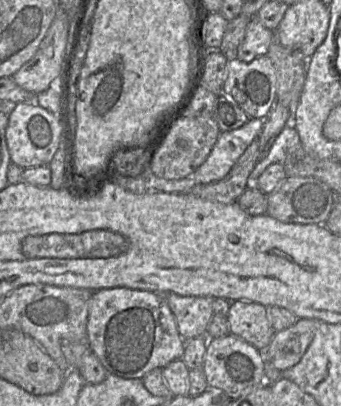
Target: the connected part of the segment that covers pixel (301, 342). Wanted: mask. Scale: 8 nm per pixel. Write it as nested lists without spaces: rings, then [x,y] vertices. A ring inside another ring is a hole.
[[[300,318],[289,328],[275,332],[263,352],[265,360],[281,372],[298,364],[312,342],[319,322],[322,321]]]

